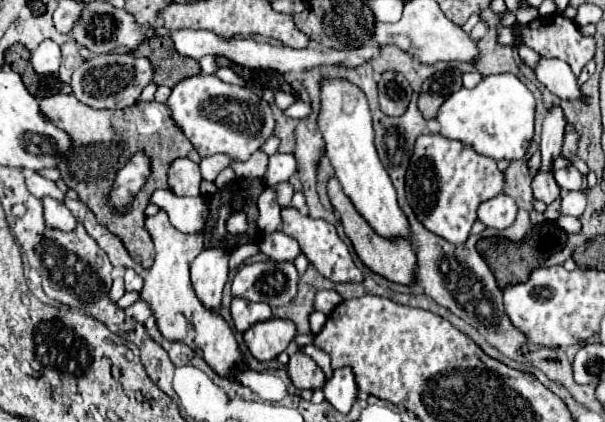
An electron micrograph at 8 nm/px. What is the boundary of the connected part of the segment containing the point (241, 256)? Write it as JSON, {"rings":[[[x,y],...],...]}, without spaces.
{"rings":[[[247,243],[247,245],[239,245],[233,253],[231,253],[231,259],[229,259],[229,269],[237,269],[247,257],[251,257],[251,255],[255,255],[255,253],[259,253],[259,249],[257,249],[257,245],[253,245],[253,243]]]}

